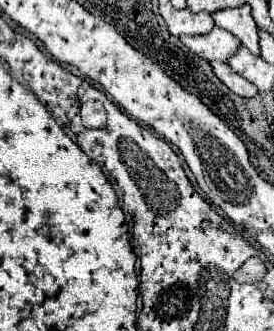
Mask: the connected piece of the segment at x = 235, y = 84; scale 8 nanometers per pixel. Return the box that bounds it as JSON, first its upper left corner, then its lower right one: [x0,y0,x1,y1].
[211,60,257,98]

